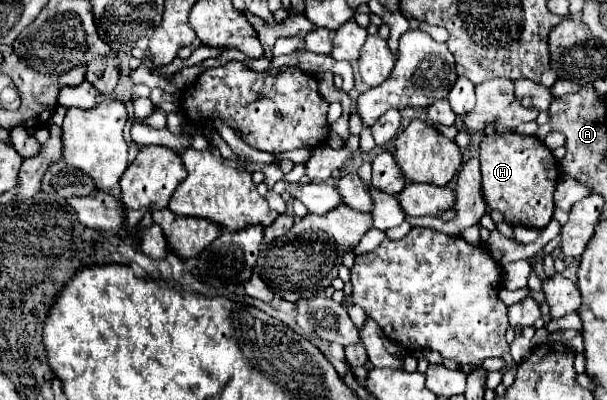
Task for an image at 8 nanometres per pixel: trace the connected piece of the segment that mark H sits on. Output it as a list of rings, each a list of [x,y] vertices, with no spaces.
[[[516,133],[484,137],[480,143],[480,171],[486,205],[490,209],[498,209],[508,225],[544,229],[550,223],[554,211],[552,197],[558,181],[558,163],[542,141]]]

